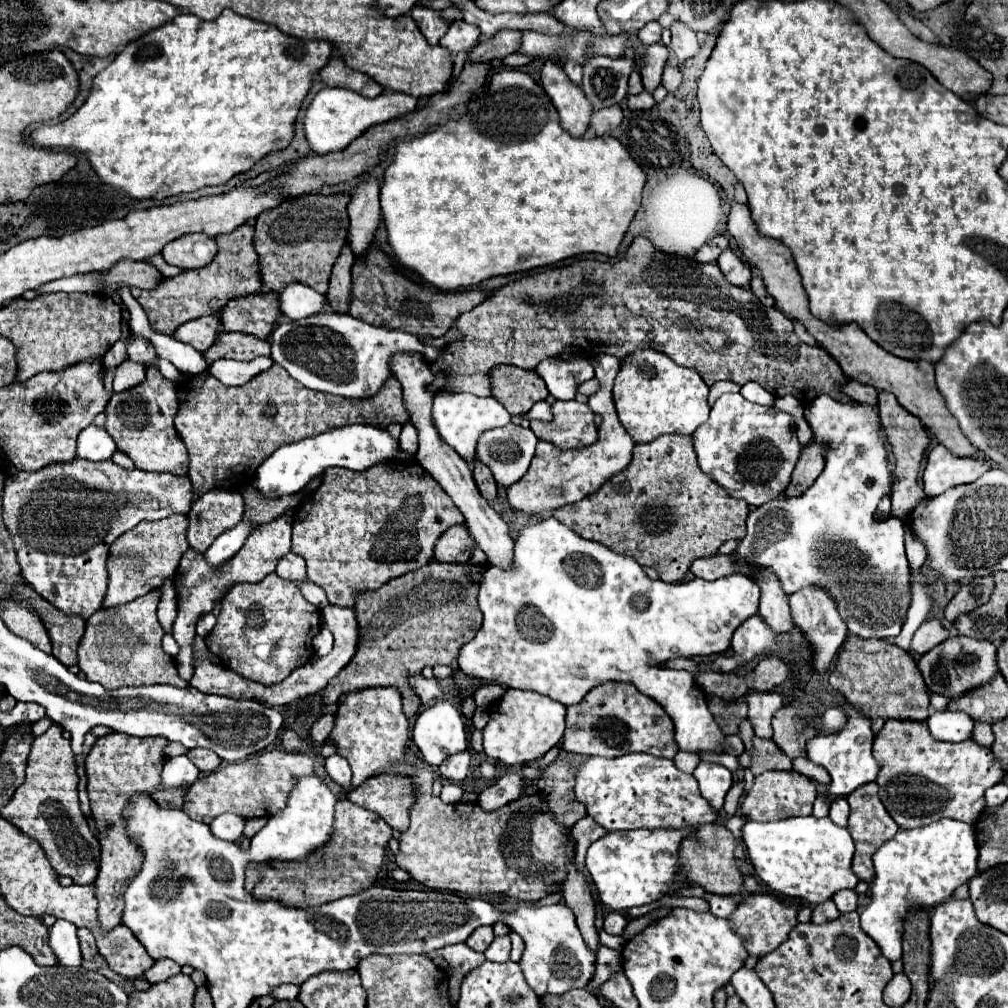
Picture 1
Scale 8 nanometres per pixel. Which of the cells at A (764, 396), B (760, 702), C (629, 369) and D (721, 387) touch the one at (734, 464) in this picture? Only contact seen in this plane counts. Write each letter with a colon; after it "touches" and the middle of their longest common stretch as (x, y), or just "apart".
A: touches (754, 402)
B: apart
C: touches (704, 421)
D: touches (723, 394)

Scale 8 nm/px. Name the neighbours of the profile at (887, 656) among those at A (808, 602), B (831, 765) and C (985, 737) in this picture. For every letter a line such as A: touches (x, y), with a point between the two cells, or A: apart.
A: touches (836, 655)
B: touches (857, 708)
C: apart

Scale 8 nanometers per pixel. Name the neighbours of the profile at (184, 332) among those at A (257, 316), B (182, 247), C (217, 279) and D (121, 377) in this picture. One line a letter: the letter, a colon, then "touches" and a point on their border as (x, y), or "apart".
A: touches (220, 321)
B: apart
C: touches (193, 320)
D: apart

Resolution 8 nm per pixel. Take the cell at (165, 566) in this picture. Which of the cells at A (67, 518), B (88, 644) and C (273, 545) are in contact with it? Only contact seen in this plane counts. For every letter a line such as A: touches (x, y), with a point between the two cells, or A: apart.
A: touches (122, 534)
B: touches (131, 600)
C: touches (179, 562)

